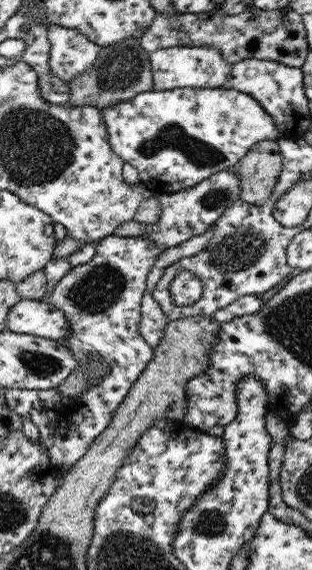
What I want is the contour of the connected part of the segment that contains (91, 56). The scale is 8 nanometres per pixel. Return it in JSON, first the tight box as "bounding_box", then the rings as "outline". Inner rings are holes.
{"bounding_box":[47,24,105,83],"outline":[[[50,24],[47,29],[49,39],[49,62],[51,74],[69,83],[75,76],[87,72],[95,62],[97,54],[105,46],[97,45],[75,29]]]}

